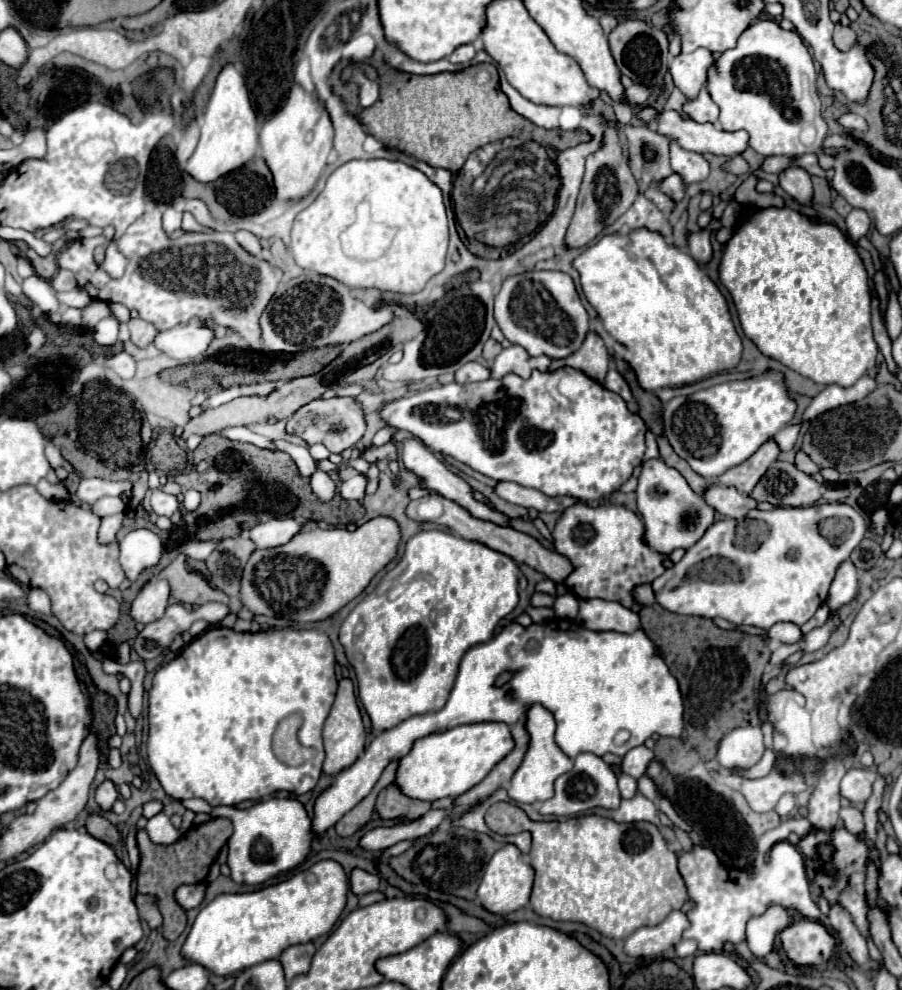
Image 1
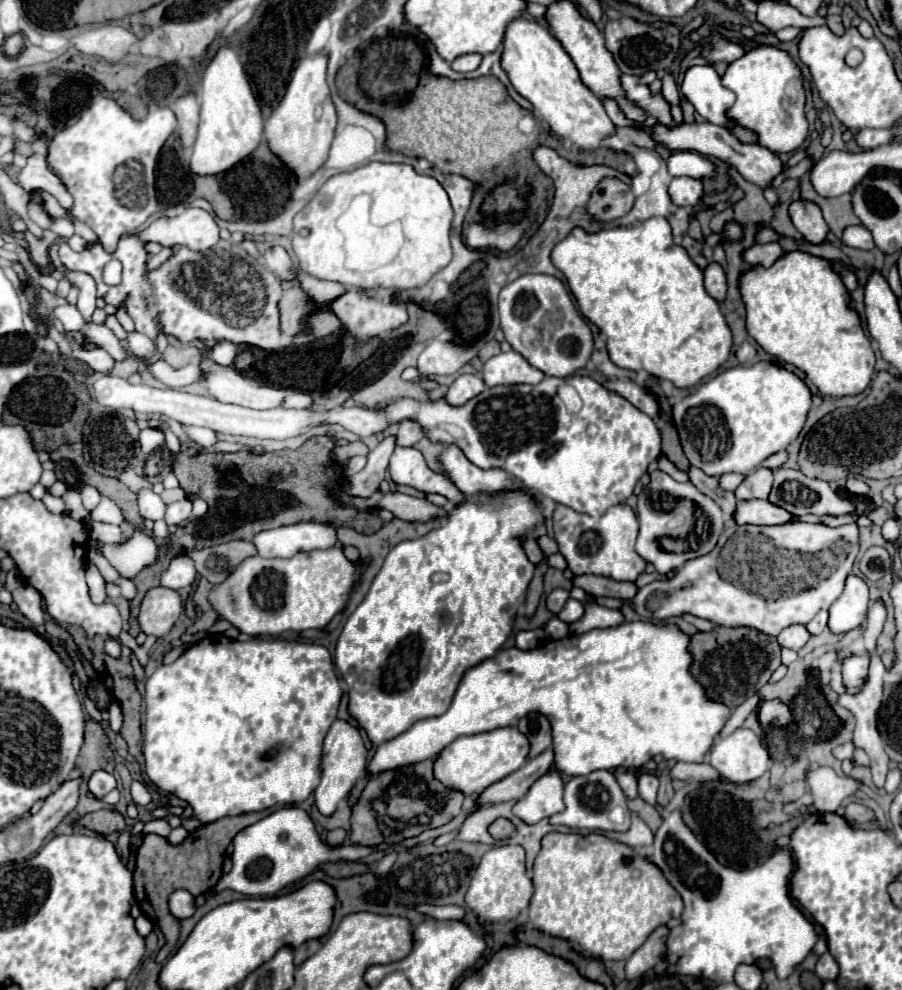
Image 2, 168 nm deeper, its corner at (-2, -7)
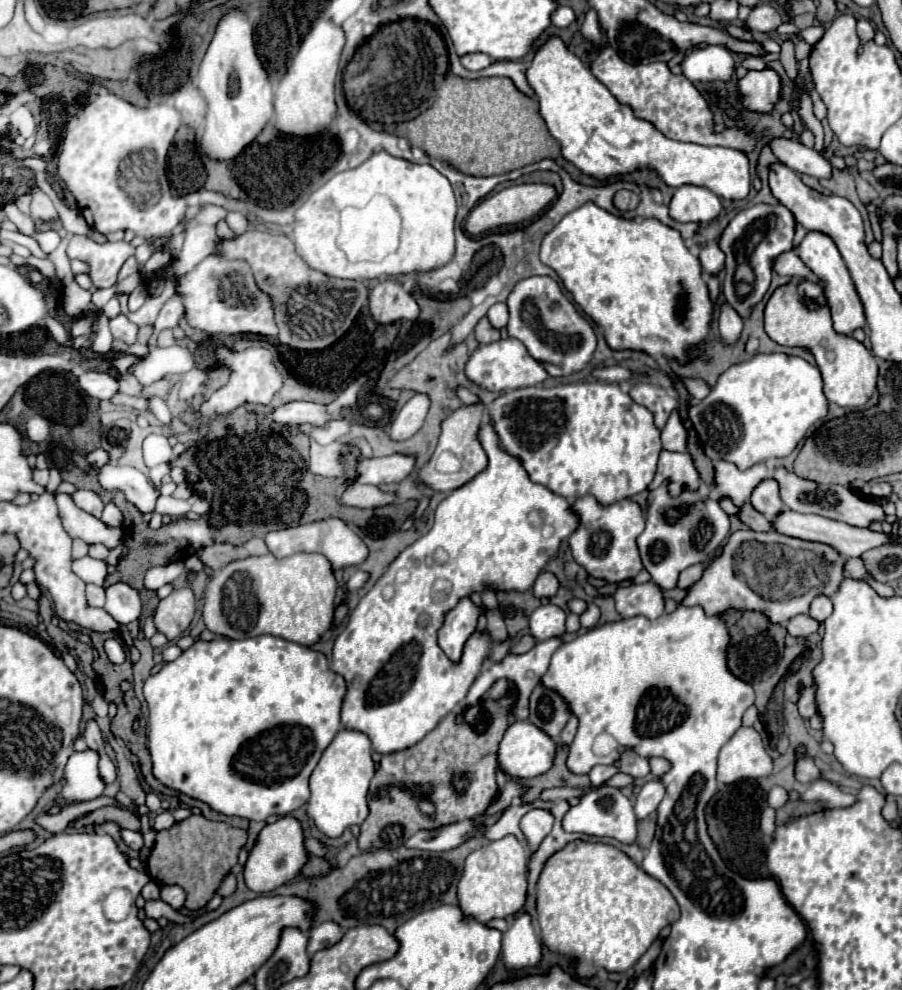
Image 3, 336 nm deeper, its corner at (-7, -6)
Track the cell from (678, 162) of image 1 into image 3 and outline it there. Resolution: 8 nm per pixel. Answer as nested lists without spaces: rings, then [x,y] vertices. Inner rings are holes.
[[[682,185],[674,191],[668,209],[670,217],[678,223],[708,223],[718,217],[722,203],[718,195],[704,187]]]

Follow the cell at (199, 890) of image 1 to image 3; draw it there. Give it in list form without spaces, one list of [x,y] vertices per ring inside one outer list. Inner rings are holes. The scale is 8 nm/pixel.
[[[160,887],[160,899],[166,901],[170,907],[180,909],[180,907],[184,907],[186,893],[180,887]]]

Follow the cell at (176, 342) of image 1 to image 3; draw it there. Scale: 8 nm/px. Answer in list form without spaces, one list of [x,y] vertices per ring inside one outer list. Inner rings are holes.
[[[124,313],[116,315],[108,323],[110,323],[110,331],[112,331],[114,339],[120,339],[120,341],[126,341],[126,343],[134,343],[136,341],[138,327],[132,321],[128,321],[128,317]]]

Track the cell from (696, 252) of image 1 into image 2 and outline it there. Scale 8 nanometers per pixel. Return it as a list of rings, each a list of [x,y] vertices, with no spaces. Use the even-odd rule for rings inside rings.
[[[709,262],[707,268],[703,270],[703,276],[705,276],[705,288],[707,288],[707,292],[713,298],[723,300],[725,298],[725,290],[727,290],[723,268],[717,262]]]

